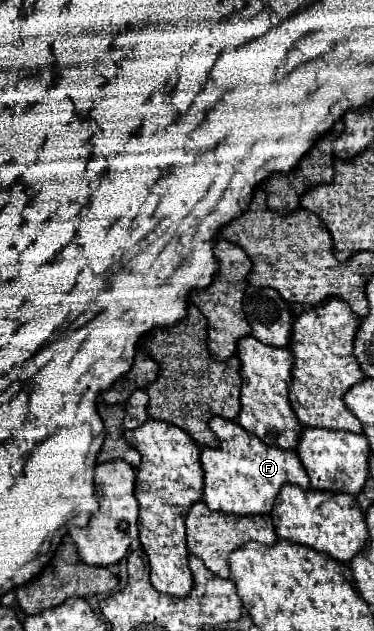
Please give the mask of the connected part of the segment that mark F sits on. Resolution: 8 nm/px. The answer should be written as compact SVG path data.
M212 417L210 429L218 437L218 447L202 447L202 469L204 469L204 493L202 499L212 511L238 513L238 515L256 515L270 513L274 499L284 483L300 485L302 489L310 487L308 475L292 449L280 449L262 443L256 435L246 433L238 423Z

